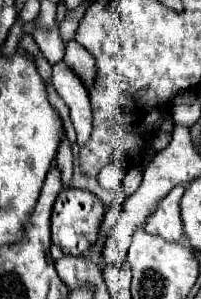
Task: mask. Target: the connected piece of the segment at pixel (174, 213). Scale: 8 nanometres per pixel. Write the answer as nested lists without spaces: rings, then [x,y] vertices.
[[[176,186],[158,202],[158,208],[150,214],[150,220],[146,220],[146,226],[144,226],[148,234],[156,234],[172,242],[182,238],[184,230],[182,230],[180,208],[178,208],[182,194],[184,194],[184,186]]]

